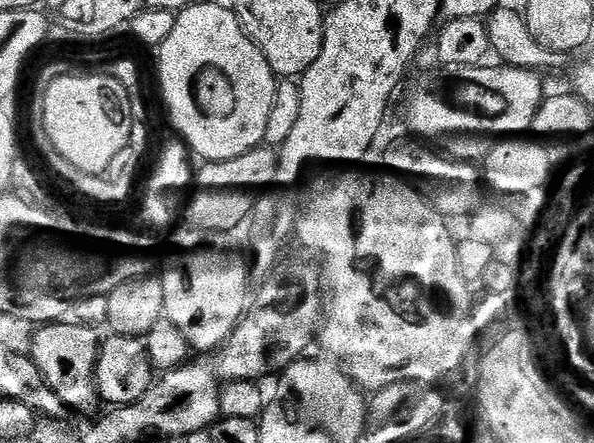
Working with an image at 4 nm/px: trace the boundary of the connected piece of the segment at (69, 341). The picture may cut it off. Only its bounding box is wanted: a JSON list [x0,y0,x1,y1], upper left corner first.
[29,320,100,414]

